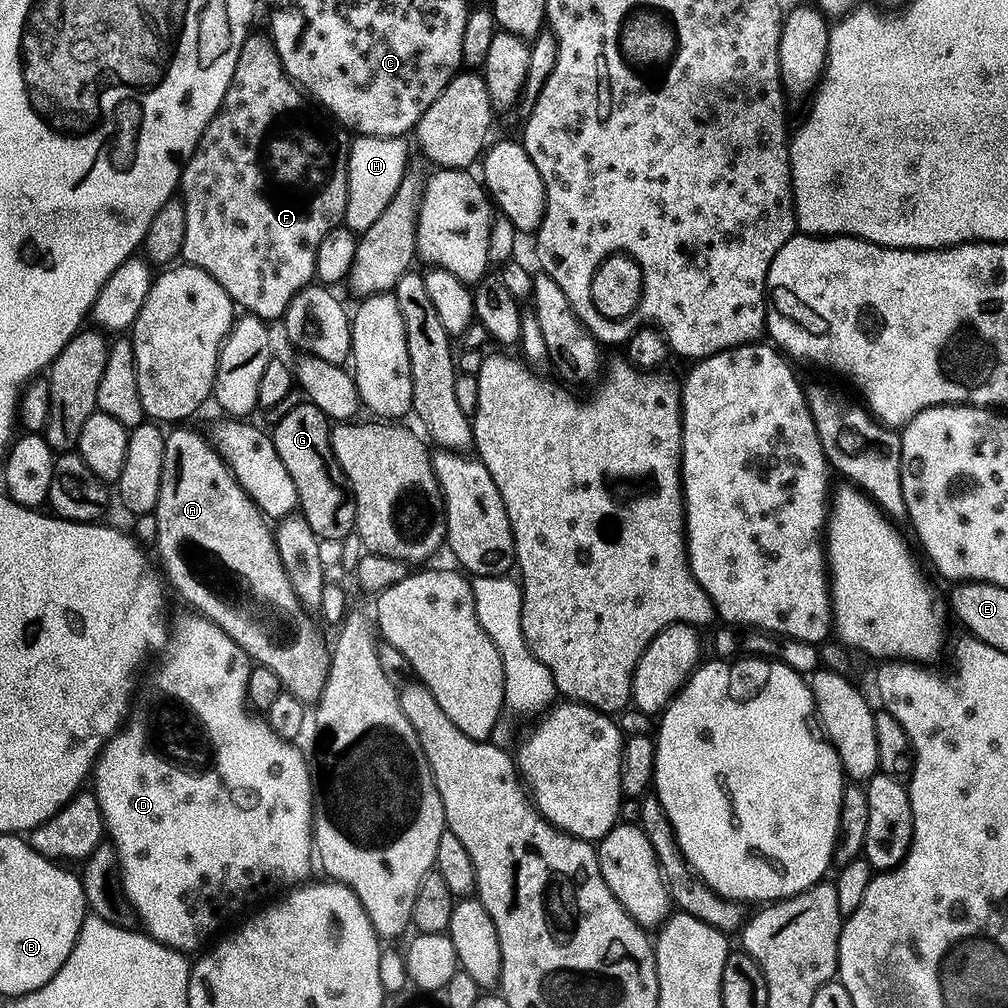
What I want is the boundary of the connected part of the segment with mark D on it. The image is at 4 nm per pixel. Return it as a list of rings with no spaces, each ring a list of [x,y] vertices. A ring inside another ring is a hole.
[[[188,614],[192,616],[180,616],[176,620],[176,625],[172,624],[170,628],[170,639],[167,641],[165,650],[161,655],[162,668],[160,670],[160,710],[158,712],[158,718],[154,722],[154,728],[146,728],[142,724],[127,723],[123,730],[116,733],[107,744],[104,745],[103,750],[100,751],[100,755],[96,758],[94,765],[94,780],[96,776],[96,785],[94,785],[94,791],[98,798],[98,806],[102,810],[102,818],[104,819],[104,827],[106,829],[106,836],[109,841],[112,842],[116,848],[117,858],[119,860],[120,878],[123,881],[123,890],[127,896],[127,900],[132,904],[133,909],[136,912],[136,919],[142,925],[143,931],[147,932],[152,939],[157,940],[159,944],[165,944],[166,946],[173,948],[175,952],[183,952],[185,954],[193,954],[192,952],[199,953],[201,949],[209,943],[208,939],[223,926],[227,920],[232,920],[239,914],[243,908],[248,908],[252,904],[252,900],[260,900],[263,896],[268,896],[271,892],[279,893],[281,890],[291,890],[307,881],[308,876],[312,872],[312,864],[314,868],[314,847],[313,847],[313,769],[310,764],[304,761],[302,753],[296,749],[297,745],[291,740],[284,740],[278,735],[277,732],[269,726],[267,719],[263,715],[257,714],[250,707],[248,702],[248,679],[252,673],[253,665],[250,663],[250,657],[234,643],[228,635],[226,635],[222,629],[213,620],[208,620],[206,617],[199,614]],[[194,738],[200,738],[207,740],[207,748],[203,750],[202,754],[208,758],[211,756],[211,750],[216,751],[216,760],[196,760],[191,762],[192,748],[194,746]]]

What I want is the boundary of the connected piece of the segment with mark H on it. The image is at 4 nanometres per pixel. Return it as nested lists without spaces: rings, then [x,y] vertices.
[[[361,136],[355,137],[348,149],[348,201],[344,211],[343,223],[353,232],[362,234],[378,218],[382,218],[382,210],[394,198],[394,190],[398,190],[398,182],[402,182],[405,172],[410,167],[408,148],[399,136]]]

